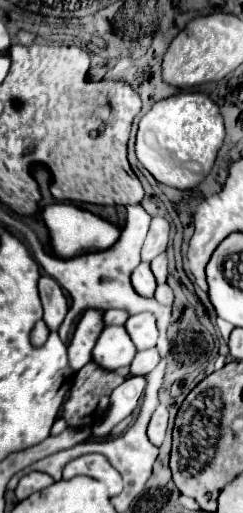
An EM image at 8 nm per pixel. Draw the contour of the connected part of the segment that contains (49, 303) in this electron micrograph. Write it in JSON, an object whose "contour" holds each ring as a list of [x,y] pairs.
{"contour":[[[42,273],[38,279],[38,293],[40,293],[42,307],[44,307],[42,319],[50,331],[56,331],[68,311],[66,297],[64,297],[62,289],[58,287],[58,283],[54,283],[54,279],[50,279],[46,273]]]}

